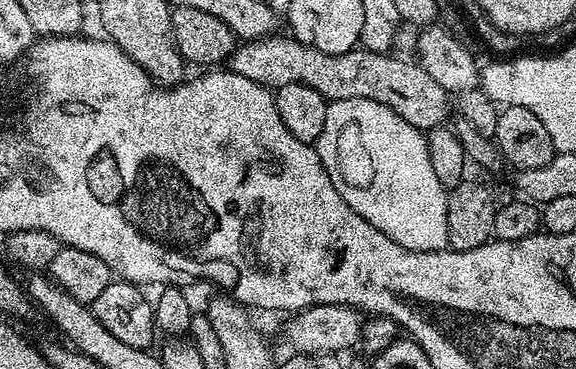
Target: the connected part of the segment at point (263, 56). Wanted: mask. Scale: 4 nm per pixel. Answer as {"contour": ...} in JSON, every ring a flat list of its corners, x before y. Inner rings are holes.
{"contour":[[279,33,268,35,262,39,248,39,236,46,235,52,229,60,229,69,241,77,249,77,249,81,259,83,265,88,274,89,281,85,309,85,309,89,317,89,328,101,336,99,368,99,377,101,393,109,409,125,413,125,419,131,428,133,435,127,444,126,447,115,448,91,433,81,425,69,418,62,406,63,403,59,394,59,391,55,382,55,379,51,363,51,356,49,349,53,321,53,321,49,313,49,294,37,282,39]]}

